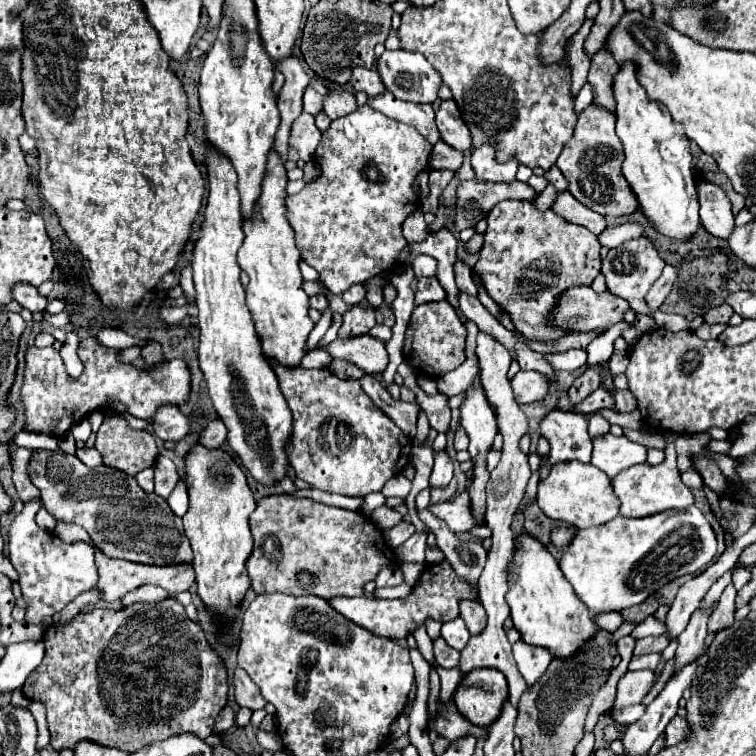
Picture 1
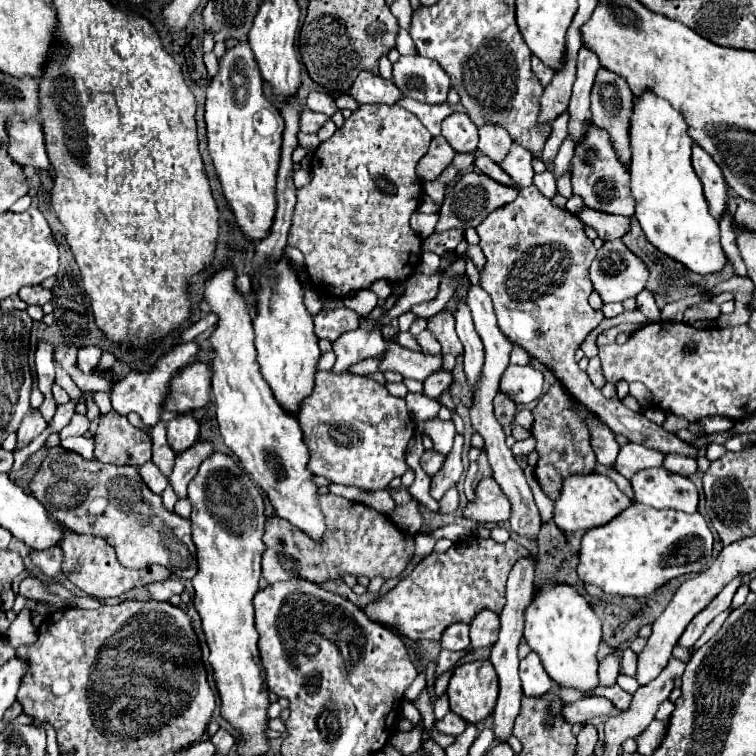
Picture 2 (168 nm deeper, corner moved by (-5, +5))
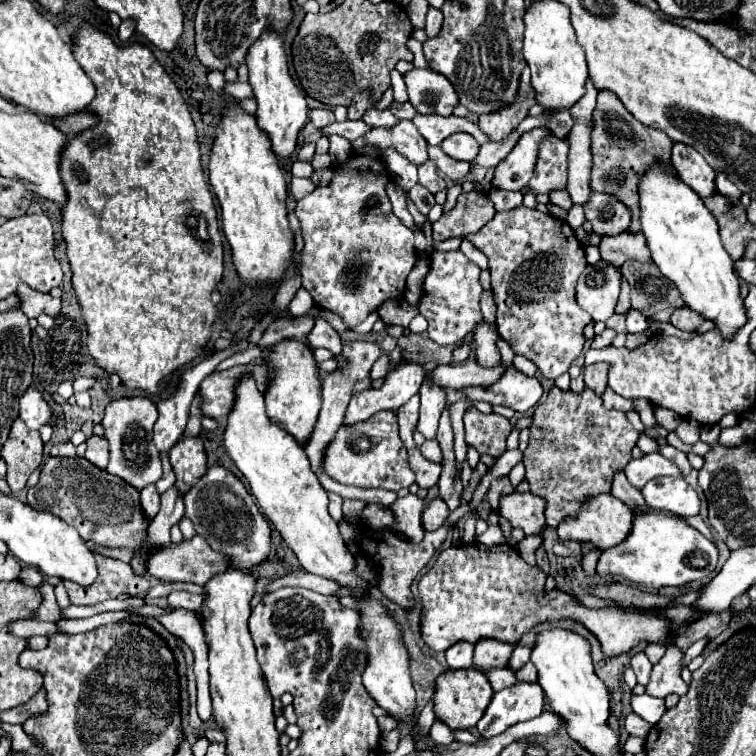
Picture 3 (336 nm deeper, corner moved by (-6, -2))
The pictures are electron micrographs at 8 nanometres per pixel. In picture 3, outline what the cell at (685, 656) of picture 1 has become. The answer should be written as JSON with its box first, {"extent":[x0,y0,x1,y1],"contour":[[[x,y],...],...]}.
{"extent":[624,711,652,739],"contour":[[[630,711],[630,713],[626,715],[626,719],[624,719],[624,729],[628,731],[628,735],[636,735],[636,737],[646,739],[650,727],[652,727],[652,725],[650,725],[648,721],[644,721],[640,715],[636,715],[634,711]]]}

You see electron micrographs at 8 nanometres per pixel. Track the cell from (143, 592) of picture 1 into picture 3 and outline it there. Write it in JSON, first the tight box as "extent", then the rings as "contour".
{"extent":[168,591,202,611],"contour":[[[172,591],[168,595],[168,605],[172,607],[186,607],[186,609],[192,609],[192,611],[200,611],[200,605],[202,605],[202,595],[192,595],[188,591]]]}

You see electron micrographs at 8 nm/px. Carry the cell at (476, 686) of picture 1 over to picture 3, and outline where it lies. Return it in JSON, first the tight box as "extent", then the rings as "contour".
{"extent":[434,669,494,729],"contour":[[[456,669],[446,671],[436,679],[436,693],[434,693],[434,713],[436,717],[446,723],[450,729],[470,729],[480,721],[484,715],[484,707],[492,701],[494,689],[488,677],[480,669]]]}

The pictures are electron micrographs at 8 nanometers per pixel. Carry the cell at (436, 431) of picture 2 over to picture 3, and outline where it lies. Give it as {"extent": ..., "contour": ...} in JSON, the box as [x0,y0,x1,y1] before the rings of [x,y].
{"extent":[418,381,446,439],"contour":[[[428,381],[420,387],[420,419],[418,419],[418,431],[424,435],[424,439],[436,439],[438,421],[446,407],[446,393],[442,387],[432,385]]]}

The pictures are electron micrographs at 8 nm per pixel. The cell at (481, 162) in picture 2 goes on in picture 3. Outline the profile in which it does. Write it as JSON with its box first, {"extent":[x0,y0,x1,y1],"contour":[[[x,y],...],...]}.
{"extent":[488,187,522,211],"contour":[[[490,187],[488,195],[490,195],[496,211],[508,211],[508,209],[522,205],[522,193],[520,191],[500,191],[496,187]]]}

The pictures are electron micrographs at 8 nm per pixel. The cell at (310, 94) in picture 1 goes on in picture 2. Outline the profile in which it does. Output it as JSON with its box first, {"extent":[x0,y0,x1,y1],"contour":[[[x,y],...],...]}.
{"extent":[307,92,339,116],"contour":[[[311,92],[307,96],[307,108],[313,110],[313,112],[327,114],[327,116],[333,116],[339,110],[335,100],[329,94],[325,94],[325,92]]]}

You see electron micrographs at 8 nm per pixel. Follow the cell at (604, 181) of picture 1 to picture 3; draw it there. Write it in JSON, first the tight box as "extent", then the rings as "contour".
{"extent":[584,191,632,235],"contour":[[[592,191],[592,199],[584,205],[584,213],[598,235],[618,235],[626,231],[632,221],[630,209],[624,207],[620,199],[598,191]]]}

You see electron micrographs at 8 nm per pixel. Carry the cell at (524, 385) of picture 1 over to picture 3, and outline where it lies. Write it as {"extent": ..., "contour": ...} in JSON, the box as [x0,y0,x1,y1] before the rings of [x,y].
{"extent":[460,339,542,413],"contour":[[[500,339],[498,347],[502,351],[502,361],[508,363],[508,371],[504,371],[504,375],[492,387],[466,387],[460,391],[470,401],[486,401],[490,405],[504,405],[518,413],[526,413],[542,397],[542,385],[536,377],[528,377],[512,365],[514,355],[506,341]]]}

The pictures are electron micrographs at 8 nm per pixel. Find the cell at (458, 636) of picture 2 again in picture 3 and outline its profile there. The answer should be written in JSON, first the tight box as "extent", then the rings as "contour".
{"extent":[446,641,474,669],"contour":[[[460,641],[460,643],[454,643],[452,647],[448,647],[446,661],[448,661],[450,669],[472,667],[472,651],[474,651],[474,645],[468,641]]]}

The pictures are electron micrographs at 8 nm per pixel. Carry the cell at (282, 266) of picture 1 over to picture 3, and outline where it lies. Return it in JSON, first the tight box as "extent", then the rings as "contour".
{"extent":[266,339,320,445],"contour":[[[282,339],[266,349],[266,411],[268,417],[306,445],[320,411],[320,371],[312,349],[298,339]]]}

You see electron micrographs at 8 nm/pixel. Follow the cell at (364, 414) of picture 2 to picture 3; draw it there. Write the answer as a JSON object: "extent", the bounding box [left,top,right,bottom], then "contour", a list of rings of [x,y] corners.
{"extent":[324,411,414,491],"contour":[[[380,411],[364,423],[340,425],[328,451],[324,451],[324,473],[328,477],[364,489],[382,487],[388,491],[400,491],[402,487],[410,487],[414,483],[414,471],[406,463],[406,447],[398,435],[398,417],[394,411]]]}

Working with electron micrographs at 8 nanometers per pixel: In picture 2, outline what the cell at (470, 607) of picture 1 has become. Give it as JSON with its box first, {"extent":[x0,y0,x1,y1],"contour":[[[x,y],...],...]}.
{"extent":[471,612,499,648],"contour":[[[479,612],[471,622],[471,648],[487,648],[495,644],[499,634],[499,616],[493,612]]]}

